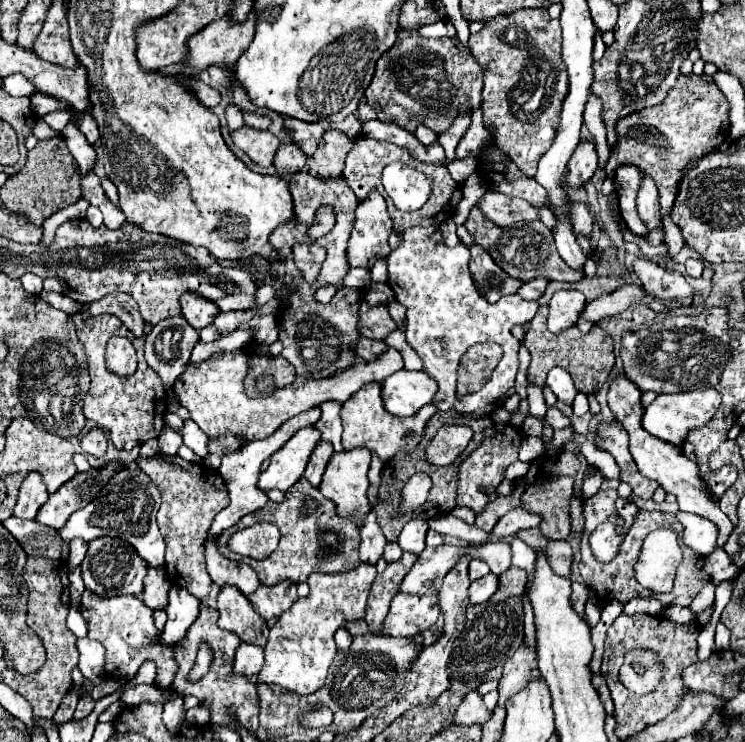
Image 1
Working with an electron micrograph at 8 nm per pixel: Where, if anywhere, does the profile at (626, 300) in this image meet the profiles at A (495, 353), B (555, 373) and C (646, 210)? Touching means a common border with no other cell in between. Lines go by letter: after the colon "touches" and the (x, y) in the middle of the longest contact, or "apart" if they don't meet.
A: apart
B: apart
C: apart

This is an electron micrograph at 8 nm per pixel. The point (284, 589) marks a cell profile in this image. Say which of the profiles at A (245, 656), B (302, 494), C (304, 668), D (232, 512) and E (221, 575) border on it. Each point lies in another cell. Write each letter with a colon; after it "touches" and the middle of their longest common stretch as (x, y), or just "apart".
A: apart
B: touches (280, 582)
C: touches (288, 608)
D: apart
E: touches (253, 591)

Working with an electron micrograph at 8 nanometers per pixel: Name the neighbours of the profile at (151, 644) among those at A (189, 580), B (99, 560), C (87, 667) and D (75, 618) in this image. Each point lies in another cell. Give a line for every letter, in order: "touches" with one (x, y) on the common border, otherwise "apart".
A: apart
B: touches (111, 596)
C: touches (104, 653)
D: touches (84, 619)

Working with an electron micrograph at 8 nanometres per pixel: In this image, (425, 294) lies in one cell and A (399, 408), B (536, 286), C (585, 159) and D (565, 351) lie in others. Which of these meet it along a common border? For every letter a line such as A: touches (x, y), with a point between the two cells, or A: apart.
A: touches (433, 380)
B: touches (526, 298)
C: apart
D: touches (533, 316)

